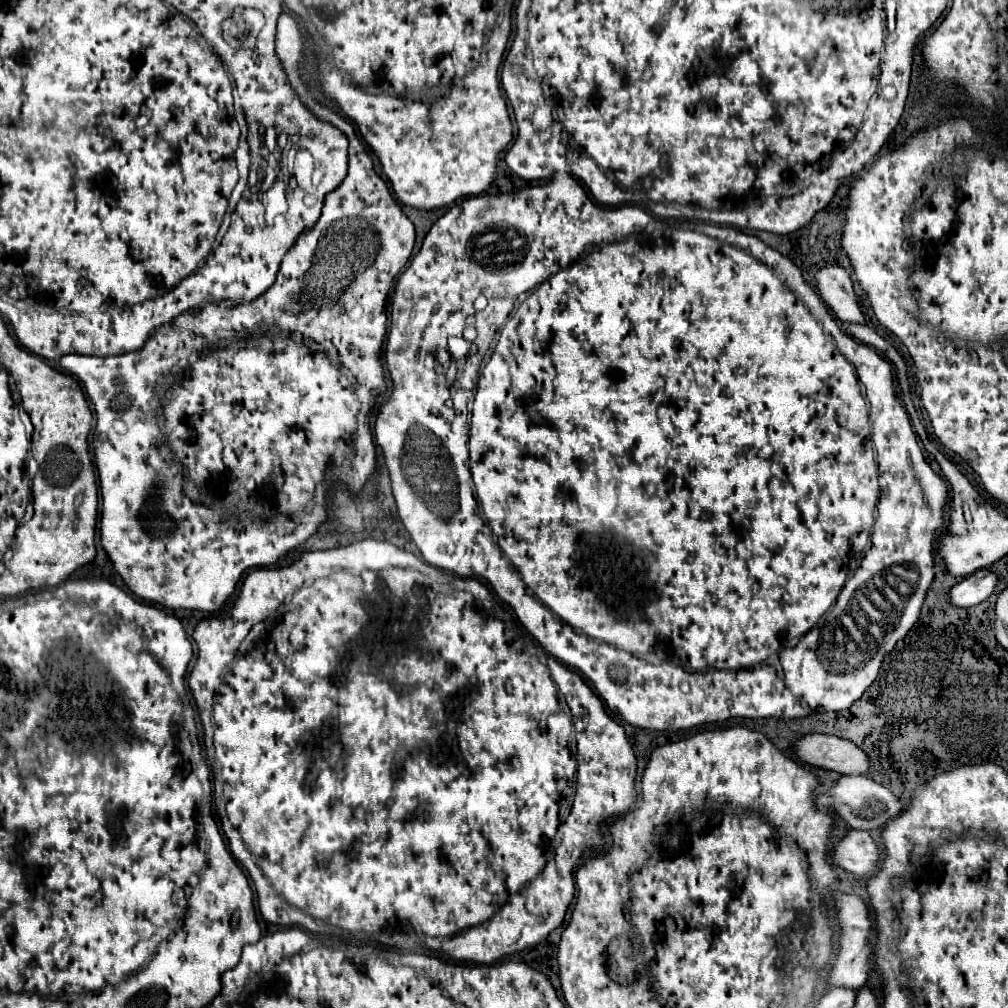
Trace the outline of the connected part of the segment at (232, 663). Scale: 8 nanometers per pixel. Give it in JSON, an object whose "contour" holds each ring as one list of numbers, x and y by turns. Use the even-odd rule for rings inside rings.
{"contour":[[365,539,360,542,353,543,344,547,337,547,334,550,324,550,324,552,304,552,296,562,292,562,290,566,282,566,282,568,260,568,260,570,252,570,242,586,240,586,240,594,238,598,234,600,232,608,224,610,224,612,218,612,218,614,212,614,212,616,206,616,206,620,202,620,196,630,194,630,194,640,198,644,198,660,196,660,196,666,192,668,190,676,188,676,188,686,192,690,192,696,196,700,196,706,200,708,200,720,202,720,202,726,204,726,204,746,206,746,206,754,208,754,208,760,212,762,214,758,214,746,216,746,216,760,220,764,220,770,212,770,214,774,214,805,216,809,217,817,221,822,221,828,223,833,228,838,228,846,230,846,230,852,234,854,234,858,248,870,254,886,256,886,256,892,258,892,258,908,260,908,260,914,266,922,270,924,276,924,276,926,300,926,304,930,314,934,330,934,330,936,338,936,347,939,355,939,355,941,369,940,374,944,384,944,388,948,398,948,398,950,428,950,428,952,436,952,436,954,444,954,444,958,450,958,454,962,474,962,474,964,494,964,498,960,502,960,504,956,510,956,510,954,516,954,516,952,522,952,534,944,538,944,540,940,544,940,554,928,558,928,564,920,564,914,568,910,568,904,570,904,570,898,574,894,574,866,582,854,584,848,588,846,596,846,600,848,602,846,602,838,600,838,600,822,612,818,612,816,618,816,618,814,624,814,630,804,634,802,636,798,636,790,634,790,634,776,636,776,636,756,632,752,632,746,628,744,626,740,626,734,624,734,624,728,620,724,616,724,614,720,608,715,605,710,603,702,600,702,600,698,584,684,584,680,578,676,578,680,554,680,556,686,560,688,560,692,564,694,568,706,570,706,570,712,572,712,572,718,574,718,574,728,576,728,576,742,578,742,578,782,576,782,576,800,574,800,574,806,570,810,570,816,560,824,560,806,562,806,562,800,570,794,572,790,572,784,576,780,576,758,574,758,574,752,572,752,572,742,574,742,574,736,572,736,572,718,568,716,568,712,562,708,560,700,558,700,558,688,554,686,552,678,550,678,550,668,546,664,548,660,548,654,545,656,536,656,536,644,534,640,522,632,520,628,510,628,510,624,506,624,502,620,502,616,494,614,494,610,486,610,486,608,480,608,476,604,476,598,474,594,468,592,468,578,456,578,456,576,450,576,450,574,444,574,442,570,418,560,414,554,410,552,404,552,400,548,396,548,394,544,390,542,376,541,372,539],[298,588,302,588,302,602,298,600,296,602,296,608,294,608,294,600,286,606,286,612,284,614,272,614,278,610,278,606,284,602,286,596,294,594],[262,622,262,630,260,634,256,634,254,638,250,638,250,642,244,642,242,648,240,642,248,636,248,632,252,630,254,624],[390,684,396,684,396,690,388,688],[212,706,214,706,214,746,212,746],[336,738,340,738,342,742,342,748,344,748,344,754,342,754,342,760,336,760,336,766,332,766,334,760,332,758,332,750,336,746],[430,752,446,752,446,754,452,754,452,756,460,756,460,760,456,762,446,762,446,764,434,764,430,762],[554,848,554,854,548,856,548,850]]}

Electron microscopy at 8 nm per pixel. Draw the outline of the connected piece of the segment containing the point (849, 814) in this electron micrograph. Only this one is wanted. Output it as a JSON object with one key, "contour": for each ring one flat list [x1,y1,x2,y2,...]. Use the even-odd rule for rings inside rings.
{"contour":[[842,776,832,790,818,796,818,804,834,808,846,820,846,824,856,830,882,828,904,810,902,802,888,788,876,784,872,778,866,776]]}

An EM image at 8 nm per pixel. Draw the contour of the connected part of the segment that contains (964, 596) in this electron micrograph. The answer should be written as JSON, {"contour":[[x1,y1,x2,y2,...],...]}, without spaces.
{"contour":[[978,570,970,576,966,576,962,582,958,582,950,590,950,598,956,606,974,606,984,600,994,592,998,584,998,574,992,570]]}

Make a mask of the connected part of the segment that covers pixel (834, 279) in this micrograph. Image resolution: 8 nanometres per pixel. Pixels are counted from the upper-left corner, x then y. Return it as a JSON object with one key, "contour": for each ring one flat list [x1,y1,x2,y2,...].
{"contour":[[826,266,816,274,818,290,834,314,848,324,866,324,850,274,840,266]]}

